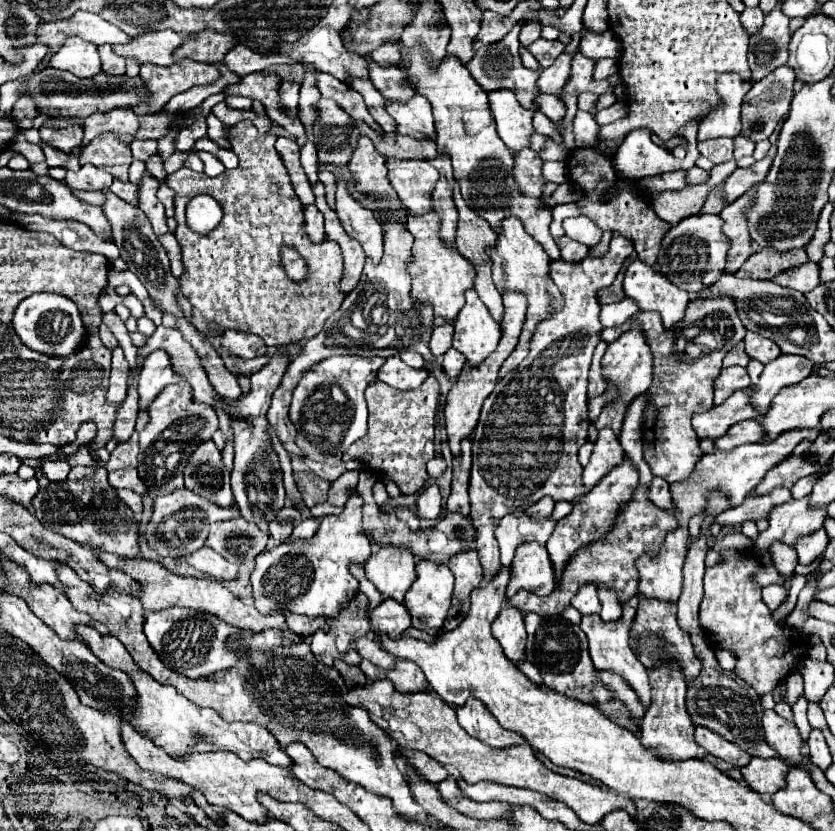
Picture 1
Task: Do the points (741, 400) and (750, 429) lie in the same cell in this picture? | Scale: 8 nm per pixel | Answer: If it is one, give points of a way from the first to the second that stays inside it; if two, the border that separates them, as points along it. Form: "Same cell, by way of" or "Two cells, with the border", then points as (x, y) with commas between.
Two cells, with the border (714, 441), (715, 438), (724, 436), (731, 426), (739, 422), (760, 419)

